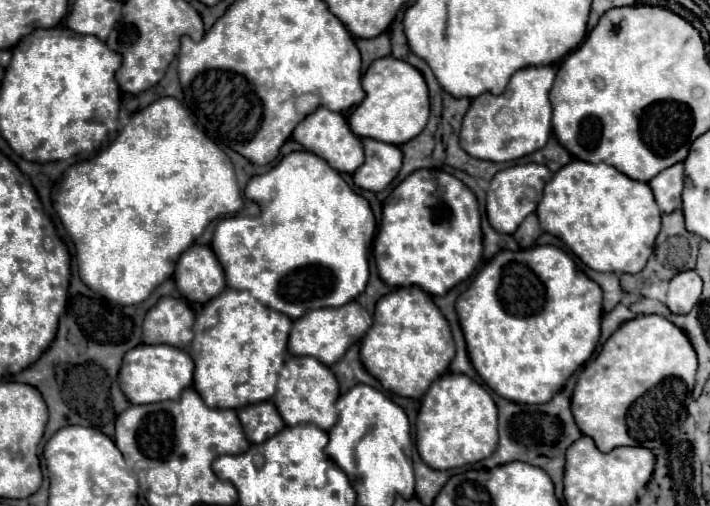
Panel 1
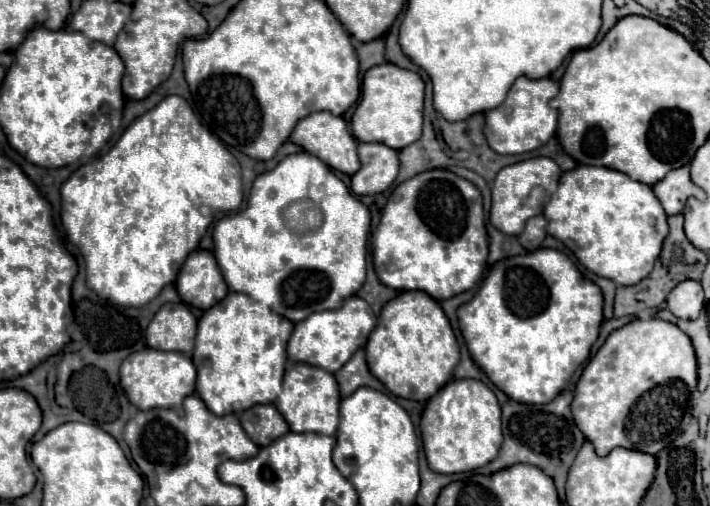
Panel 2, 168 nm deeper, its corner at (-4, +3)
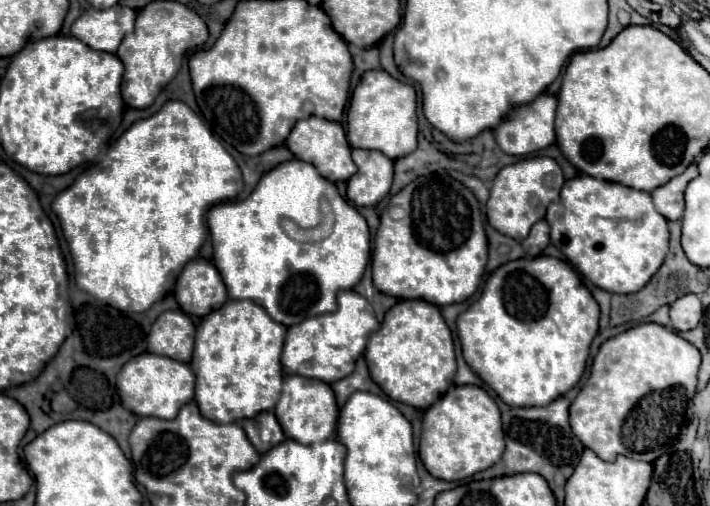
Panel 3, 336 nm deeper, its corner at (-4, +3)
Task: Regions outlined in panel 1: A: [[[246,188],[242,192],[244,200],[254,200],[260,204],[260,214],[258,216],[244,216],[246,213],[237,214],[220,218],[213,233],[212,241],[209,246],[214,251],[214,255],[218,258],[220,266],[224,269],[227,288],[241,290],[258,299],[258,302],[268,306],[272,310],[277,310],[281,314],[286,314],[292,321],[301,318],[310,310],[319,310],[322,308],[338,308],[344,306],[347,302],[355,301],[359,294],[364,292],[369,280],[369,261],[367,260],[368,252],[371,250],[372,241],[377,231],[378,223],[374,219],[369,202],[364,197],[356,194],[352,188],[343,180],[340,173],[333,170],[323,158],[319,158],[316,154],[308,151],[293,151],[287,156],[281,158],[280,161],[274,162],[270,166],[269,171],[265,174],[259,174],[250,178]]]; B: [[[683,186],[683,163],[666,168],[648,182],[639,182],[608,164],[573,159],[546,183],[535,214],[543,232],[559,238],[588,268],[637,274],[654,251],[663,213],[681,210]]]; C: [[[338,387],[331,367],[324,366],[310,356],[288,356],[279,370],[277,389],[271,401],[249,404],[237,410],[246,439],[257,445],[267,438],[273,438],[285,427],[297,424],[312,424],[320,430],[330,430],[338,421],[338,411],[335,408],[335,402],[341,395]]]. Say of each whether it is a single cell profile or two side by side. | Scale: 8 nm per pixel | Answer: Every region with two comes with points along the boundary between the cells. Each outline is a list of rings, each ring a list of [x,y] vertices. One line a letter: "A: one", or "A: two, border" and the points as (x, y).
A: one
B: two, border (647, 182), (653, 193), (655, 203), (662, 213)
C: two, border (272, 401), (279, 414), (286, 426)

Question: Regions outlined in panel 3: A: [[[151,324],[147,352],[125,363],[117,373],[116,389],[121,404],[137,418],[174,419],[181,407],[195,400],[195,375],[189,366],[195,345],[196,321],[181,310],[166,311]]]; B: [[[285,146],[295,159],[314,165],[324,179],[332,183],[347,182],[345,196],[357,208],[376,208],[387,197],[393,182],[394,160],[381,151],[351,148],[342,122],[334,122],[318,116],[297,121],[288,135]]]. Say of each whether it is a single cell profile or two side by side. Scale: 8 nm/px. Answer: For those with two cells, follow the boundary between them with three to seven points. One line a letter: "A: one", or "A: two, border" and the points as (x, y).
A: two, border (146, 352), (162, 354), (188, 364)
B: two, border (351, 148), (350, 156), (356, 170), (347, 181)

